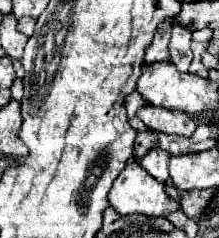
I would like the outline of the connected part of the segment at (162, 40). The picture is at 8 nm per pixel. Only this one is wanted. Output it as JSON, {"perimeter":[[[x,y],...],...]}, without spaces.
{"perimeter":[[[162,21],[156,29],[156,35],[154,35],[154,41],[152,45],[146,49],[146,63],[156,63],[156,61],[168,61],[170,55],[168,55],[168,41],[170,41],[170,27],[172,23],[170,21]]]}

